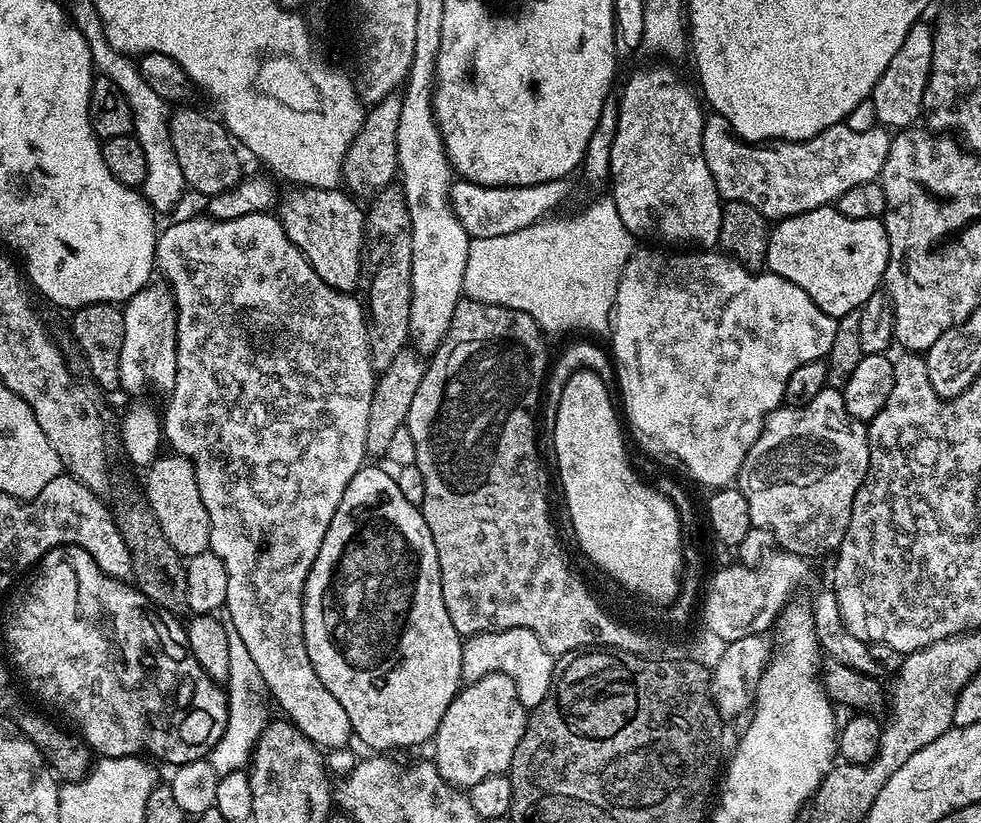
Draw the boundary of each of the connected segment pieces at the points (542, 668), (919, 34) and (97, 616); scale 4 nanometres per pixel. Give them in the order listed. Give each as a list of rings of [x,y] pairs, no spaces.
[[[511,628],[501,632],[483,632],[477,636],[467,637],[463,641],[462,677],[471,682],[481,680],[486,674],[506,674],[514,682],[518,690],[518,698],[525,710],[531,710],[546,698],[552,685],[552,678],[556,670],[556,661],[542,646],[538,634],[525,628]]]
[[[917,22],[914,26],[910,26],[910,34],[906,34],[898,54],[890,58],[890,66],[882,70],[882,78],[878,78],[870,97],[874,102],[877,125],[889,130],[913,127],[919,121],[916,119],[921,119],[924,111],[924,95],[932,73],[932,55],[934,54],[933,25],[924,23]]]
[[[62,546],[50,550],[40,563],[35,565],[31,573],[32,581],[13,598],[12,616],[4,620],[4,644],[12,655],[10,664],[17,673],[24,675],[28,688],[44,704],[53,704],[66,719],[72,720],[71,727],[82,737],[93,753],[101,757],[137,756],[147,754],[153,761],[165,760],[171,766],[179,766],[186,762],[203,760],[222,737],[227,722],[228,698],[225,689],[202,670],[202,666],[192,656],[188,648],[188,634],[183,623],[179,624],[177,617],[171,612],[162,612],[148,601],[139,588],[123,580],[115,580],[104,573],[78,546]]]

